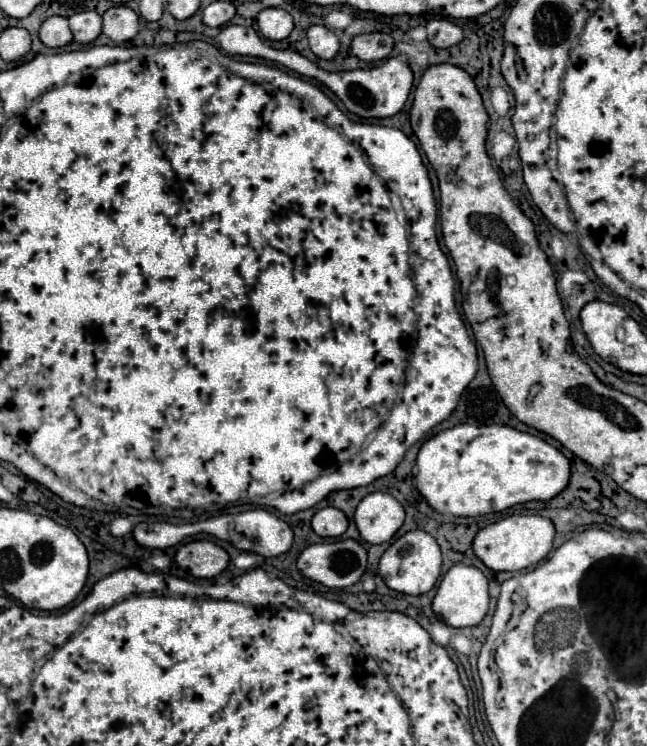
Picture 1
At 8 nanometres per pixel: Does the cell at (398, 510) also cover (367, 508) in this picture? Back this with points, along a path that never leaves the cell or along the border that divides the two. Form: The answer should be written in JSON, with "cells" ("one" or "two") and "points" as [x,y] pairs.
{"cells":"one","points":[[389,503]]}

